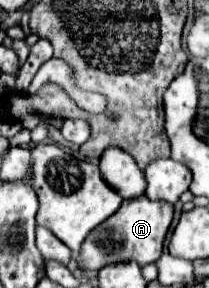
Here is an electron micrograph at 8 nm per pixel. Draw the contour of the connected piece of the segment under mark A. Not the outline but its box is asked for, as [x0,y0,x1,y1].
[78,195,174,269]

